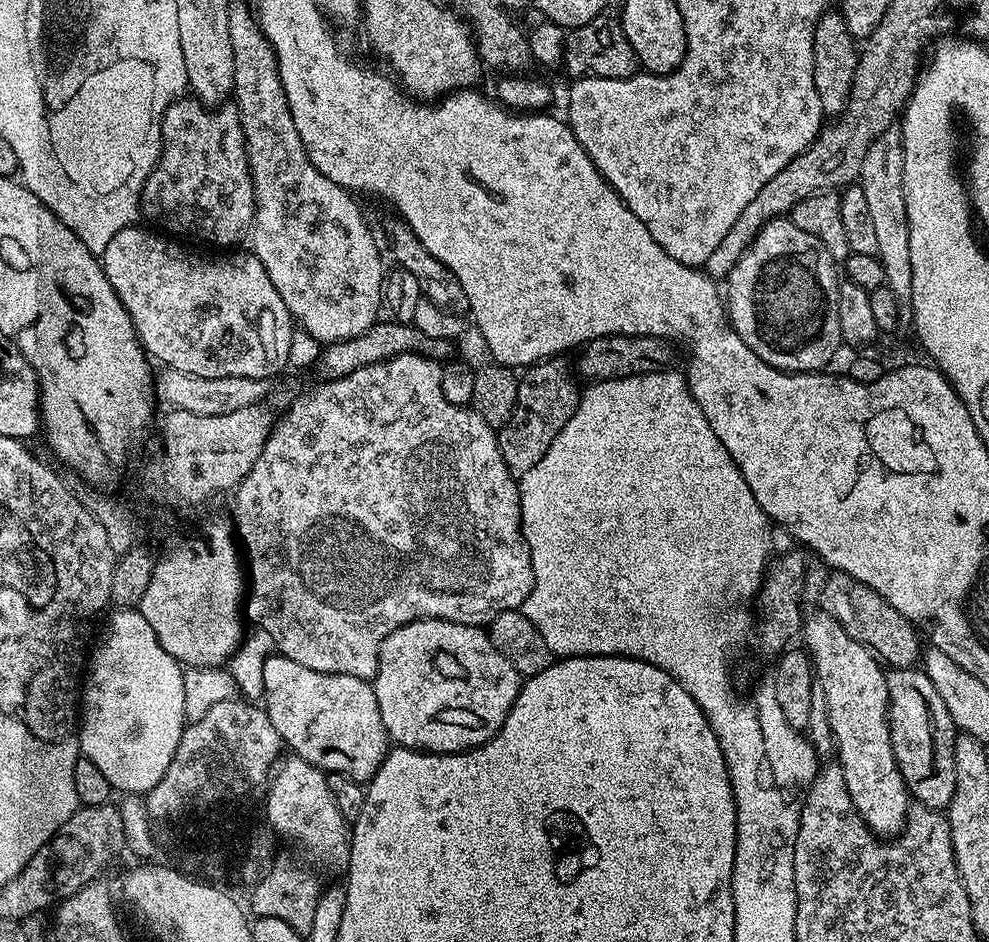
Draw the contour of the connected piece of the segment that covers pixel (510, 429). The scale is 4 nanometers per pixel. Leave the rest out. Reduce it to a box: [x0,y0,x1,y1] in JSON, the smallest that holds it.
[498,359,581,478]

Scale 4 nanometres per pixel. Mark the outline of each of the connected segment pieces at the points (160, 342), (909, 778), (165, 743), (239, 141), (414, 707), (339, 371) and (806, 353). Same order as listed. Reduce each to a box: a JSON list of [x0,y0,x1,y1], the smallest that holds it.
[[102,226,294,380],[886,666,958,809],[80,608,186,794],[140,98,256,250],[374,620,521,754],[318,322,454,381],[726,218,842,372]]

